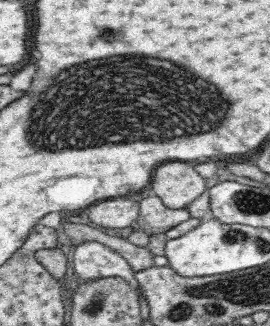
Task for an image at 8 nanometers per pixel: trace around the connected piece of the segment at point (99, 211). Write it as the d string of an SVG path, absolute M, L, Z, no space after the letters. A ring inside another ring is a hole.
M137 197L112 198L89 206L88 219L98 227L124 229L139 216Z

